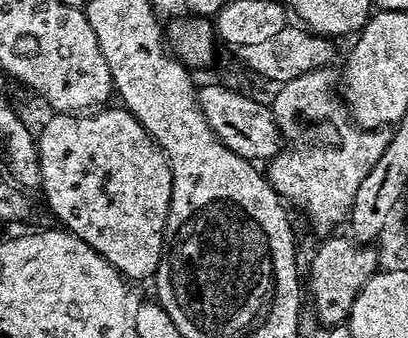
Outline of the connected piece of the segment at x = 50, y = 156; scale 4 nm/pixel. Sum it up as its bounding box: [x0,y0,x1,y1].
[36,108,172,279]

